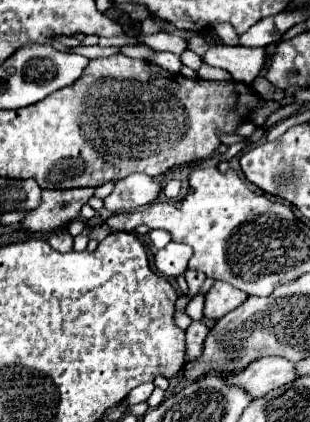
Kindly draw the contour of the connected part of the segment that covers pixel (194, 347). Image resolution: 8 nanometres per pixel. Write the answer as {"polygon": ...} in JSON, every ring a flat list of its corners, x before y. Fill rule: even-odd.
{"polygon":[[192,322,186,330,186,358,184,362,192,362,202,356,204,340,208,336,208,328,202,322]]}

